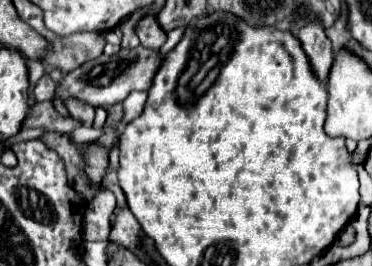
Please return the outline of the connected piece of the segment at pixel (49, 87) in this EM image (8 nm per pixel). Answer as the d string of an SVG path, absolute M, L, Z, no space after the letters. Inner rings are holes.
M47 68L45 70L45 74L39 78L39 82L35 84L35 88L33 88L33 96L35 96L35 100L37 102L43 102L43 100L51 100L51 96L53 96L53 92L55 92L55 82L53 82L53 78L47 74L51 68Z

